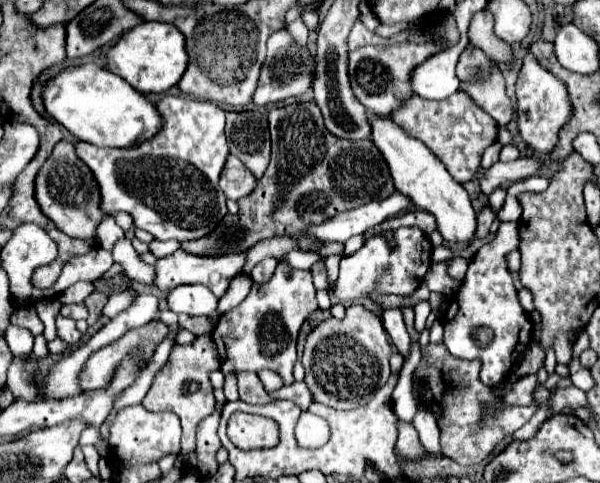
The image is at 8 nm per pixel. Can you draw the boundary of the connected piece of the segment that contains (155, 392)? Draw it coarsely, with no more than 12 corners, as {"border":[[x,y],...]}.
{"border":[[211,335],[175,345],[143,399],[181,419],[181,453],[215,409]]}

